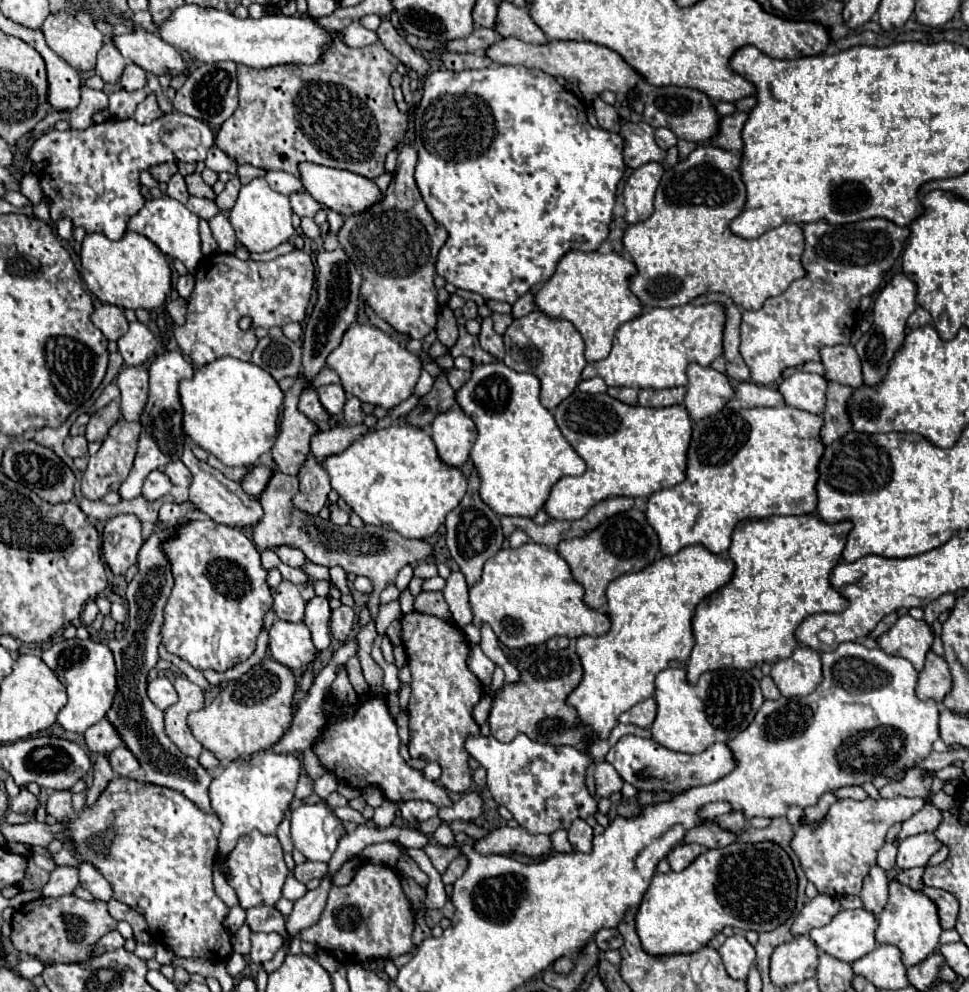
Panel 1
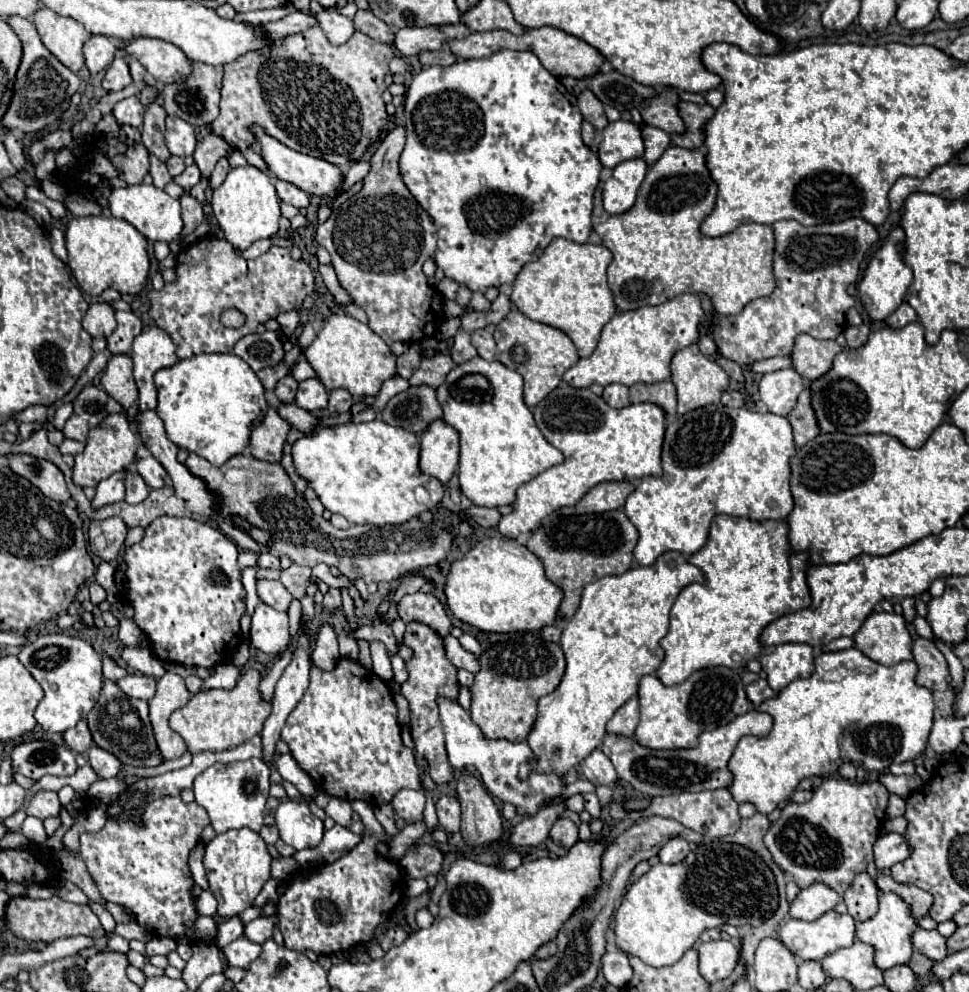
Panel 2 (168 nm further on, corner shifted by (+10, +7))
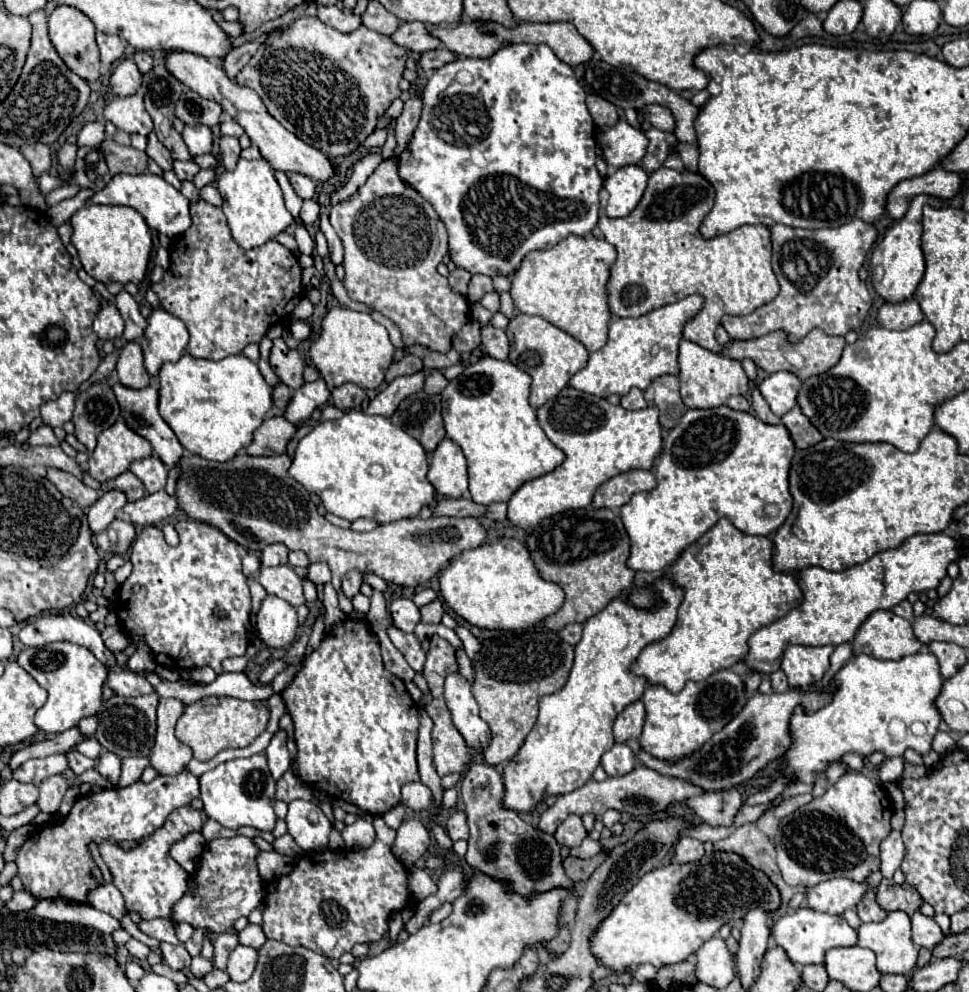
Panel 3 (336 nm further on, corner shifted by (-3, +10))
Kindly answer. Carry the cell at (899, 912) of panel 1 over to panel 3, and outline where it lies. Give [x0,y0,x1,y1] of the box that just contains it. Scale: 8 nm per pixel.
[858,912,918,976]

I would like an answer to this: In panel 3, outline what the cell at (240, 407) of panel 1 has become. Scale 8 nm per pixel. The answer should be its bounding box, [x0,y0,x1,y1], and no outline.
[158,354,272,462]

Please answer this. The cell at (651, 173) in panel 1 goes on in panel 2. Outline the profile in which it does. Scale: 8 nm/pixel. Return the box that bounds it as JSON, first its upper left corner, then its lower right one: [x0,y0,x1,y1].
[603,159,647,215]

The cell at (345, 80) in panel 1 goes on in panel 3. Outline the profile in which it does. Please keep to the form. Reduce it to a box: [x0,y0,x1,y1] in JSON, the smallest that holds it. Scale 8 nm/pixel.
[236,16,408,156]

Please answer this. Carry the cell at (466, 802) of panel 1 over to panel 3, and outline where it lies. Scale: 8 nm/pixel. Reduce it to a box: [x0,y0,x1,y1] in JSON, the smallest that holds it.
[446,810,468,842]

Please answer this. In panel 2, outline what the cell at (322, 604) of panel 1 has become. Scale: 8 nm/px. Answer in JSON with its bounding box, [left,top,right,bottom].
[261,633,311,763]

